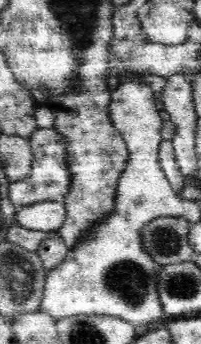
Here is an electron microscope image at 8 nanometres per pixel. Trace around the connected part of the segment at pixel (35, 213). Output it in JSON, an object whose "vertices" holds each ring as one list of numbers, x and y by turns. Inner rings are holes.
{"vertices":[[38,201,17,210,16,224,52,234,64,225,66,215,67,208,62,201]]}

